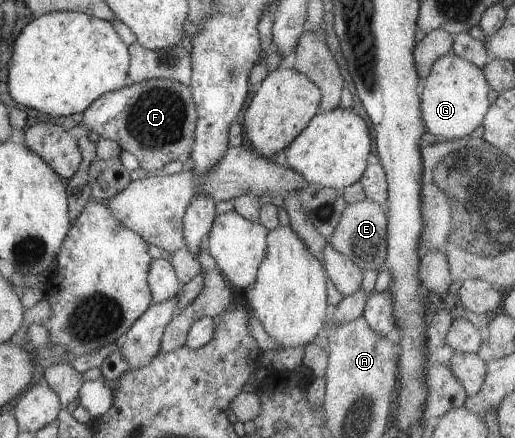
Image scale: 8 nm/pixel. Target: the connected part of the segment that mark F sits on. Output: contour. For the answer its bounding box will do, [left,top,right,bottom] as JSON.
[82,78,197,175]

